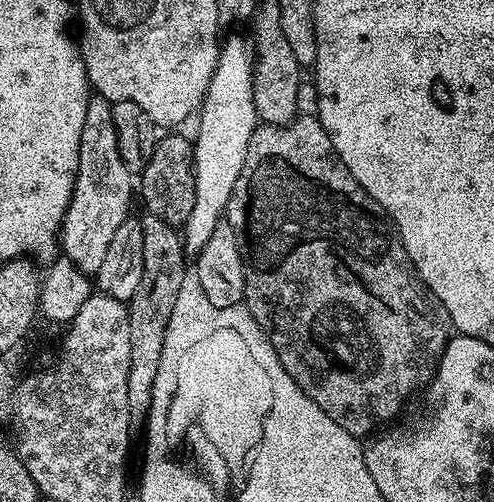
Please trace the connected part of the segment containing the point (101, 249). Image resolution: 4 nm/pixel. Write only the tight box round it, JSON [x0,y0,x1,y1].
[58,95,134,275]

